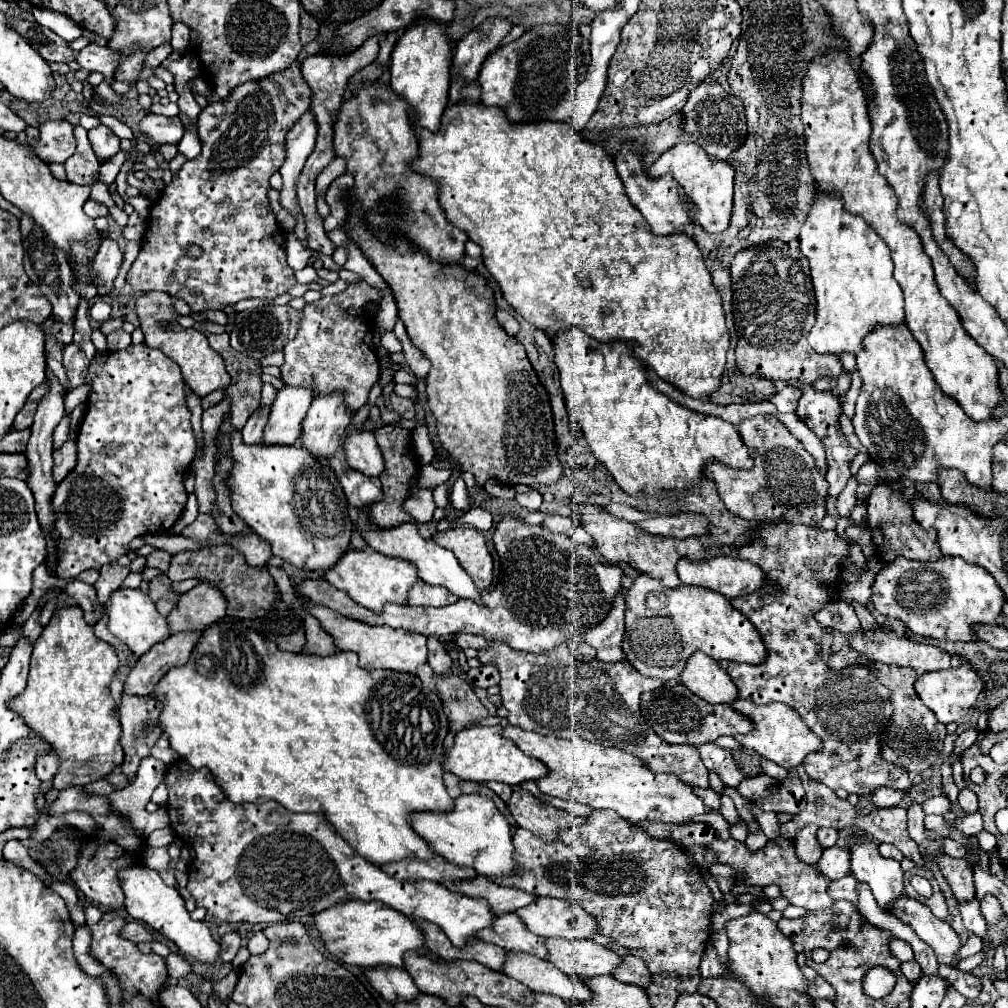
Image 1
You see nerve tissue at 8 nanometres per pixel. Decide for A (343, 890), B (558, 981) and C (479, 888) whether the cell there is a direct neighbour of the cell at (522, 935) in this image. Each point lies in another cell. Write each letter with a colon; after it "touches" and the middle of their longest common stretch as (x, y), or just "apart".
A: touches (487, 926)
B: touches (527, 953)
C: touches (504, 913)

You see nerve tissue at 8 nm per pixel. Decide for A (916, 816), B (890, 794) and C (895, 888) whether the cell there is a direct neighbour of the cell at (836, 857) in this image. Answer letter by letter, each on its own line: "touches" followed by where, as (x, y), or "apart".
A: apart
B: apart
C: touches (849, 860)

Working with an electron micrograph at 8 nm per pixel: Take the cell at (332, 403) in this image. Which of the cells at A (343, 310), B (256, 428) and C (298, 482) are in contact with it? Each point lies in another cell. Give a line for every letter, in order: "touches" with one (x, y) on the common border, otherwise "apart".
A: touches (342, 398)
B: apart
C: touches (310, 453)

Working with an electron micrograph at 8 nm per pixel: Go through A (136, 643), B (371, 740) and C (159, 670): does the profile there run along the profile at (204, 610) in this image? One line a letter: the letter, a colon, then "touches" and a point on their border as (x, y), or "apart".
A: touches (168, 626)
B: touches (213, 622)
C: touches (186, 631)

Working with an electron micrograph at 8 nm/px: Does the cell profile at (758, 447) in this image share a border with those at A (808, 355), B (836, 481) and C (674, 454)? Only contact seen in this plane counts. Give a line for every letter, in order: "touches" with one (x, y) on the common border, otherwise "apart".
A: apart
B: touches (827, 484)
C: touches (731, 465)

